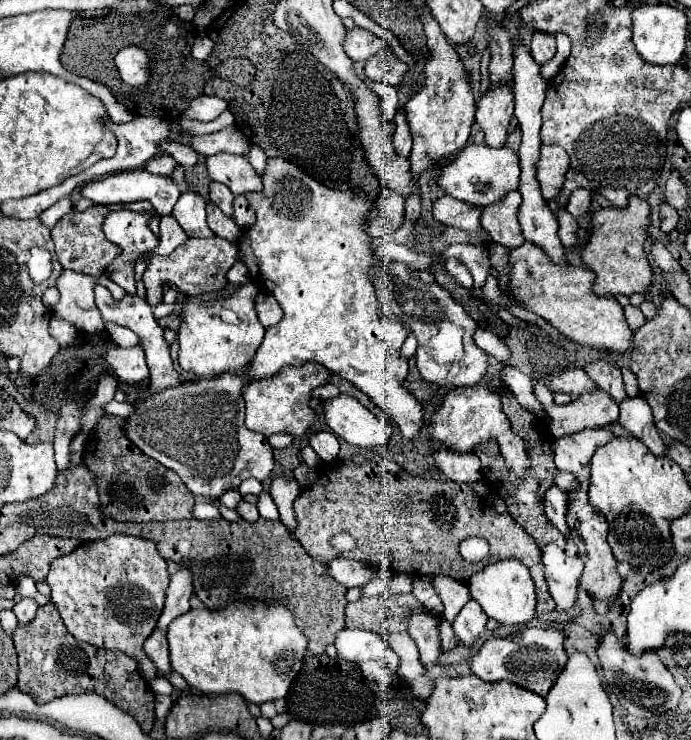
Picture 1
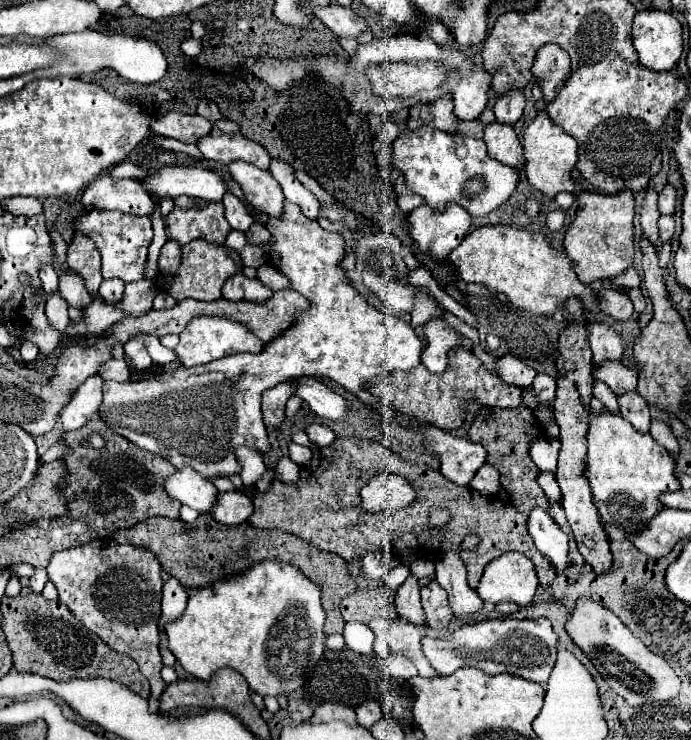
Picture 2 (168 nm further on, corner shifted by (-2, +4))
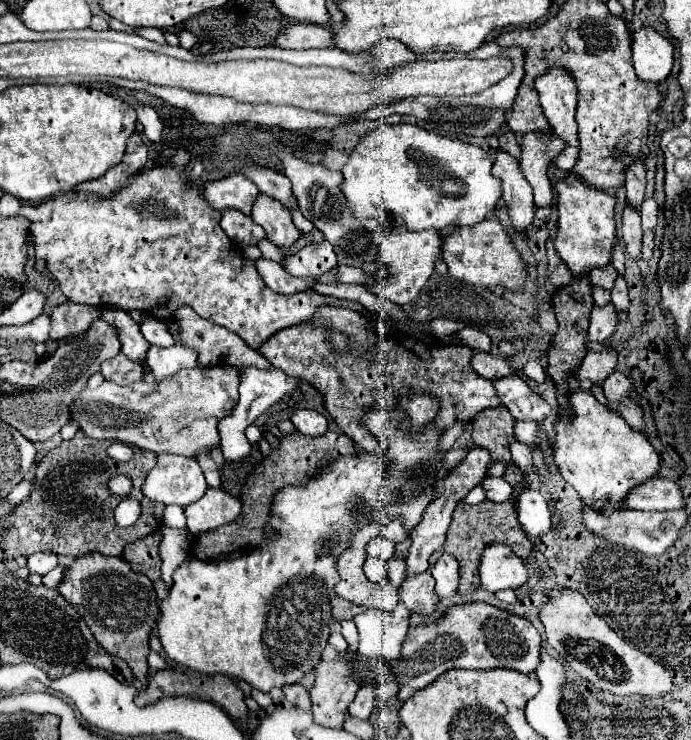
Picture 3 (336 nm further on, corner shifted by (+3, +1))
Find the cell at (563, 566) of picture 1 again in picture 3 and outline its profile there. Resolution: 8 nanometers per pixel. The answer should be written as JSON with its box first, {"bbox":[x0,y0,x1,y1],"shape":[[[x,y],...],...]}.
{"bbox":[515,484,551,540],"shape":[[[529,484],[519,492],[515,510],[517,510],[517,516],[519,516],[523,530],[527,532],[527,536],[531,540],[535,540],[537,536],[547,534],[551,530],[549,504],[547,504],[545,496],[535,486]]]}

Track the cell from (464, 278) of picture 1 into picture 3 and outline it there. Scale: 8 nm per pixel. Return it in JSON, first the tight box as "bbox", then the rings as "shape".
{"bbox":[441,214,527,290],"shape":[[[489,214],[483,222],[469,228],[457,228],[441,240],[441,256],[455,280],[463,280],[477,286],[503,286],[509,290],[521,290],[527,280],[527,266],[513,248],[511,238],[505,234],[499,220]]]}

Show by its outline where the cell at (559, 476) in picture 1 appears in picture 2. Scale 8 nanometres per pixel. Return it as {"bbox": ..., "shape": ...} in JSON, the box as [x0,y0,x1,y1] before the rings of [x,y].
{"bbox":[530,439,560,473],"shape":[[[538,439],[538,441],[530,447],[530,455],[532,455],[534,463],[536,463],[542,471],[552,471],[552,473],[556,473],[558,451],[560,451],[560,441],[558,441],[558,439]]]}

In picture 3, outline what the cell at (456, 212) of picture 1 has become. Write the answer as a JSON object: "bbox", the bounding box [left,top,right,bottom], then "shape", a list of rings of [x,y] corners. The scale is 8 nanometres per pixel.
{"bbox":[365,226,441,306],"shape":[[[397,226],[389,232],[385,244],[379,252],[379,266],[381,270],[375,276],[369,276],[369,282],[365,284],[371,292],[381,296],[387,302],[393,302],[397,306],[407,306],[417,300],[419,290],[431,276],[435,268],[435,260],[439,258],[439,240],[441,236],[435,230],[423,230],[423,232],[409,232],[405,226]]]}

